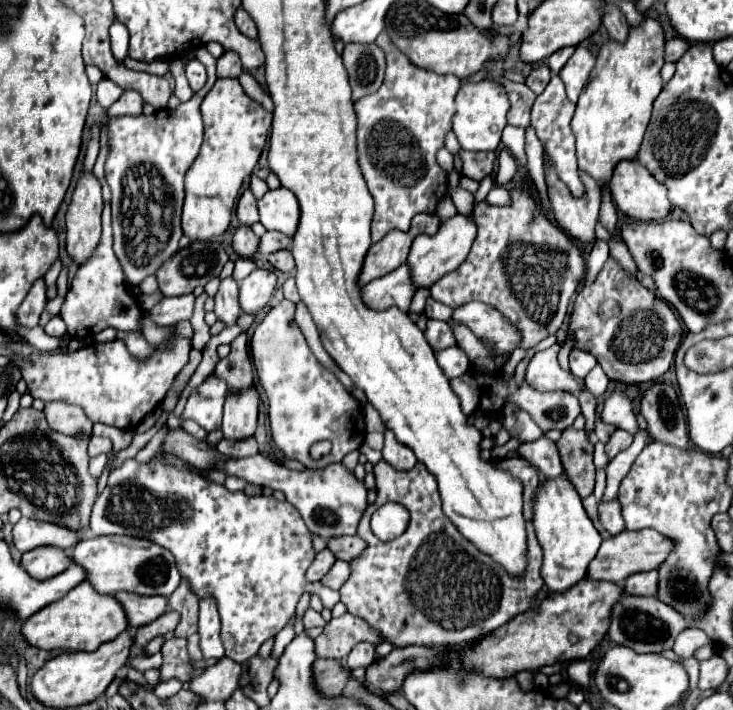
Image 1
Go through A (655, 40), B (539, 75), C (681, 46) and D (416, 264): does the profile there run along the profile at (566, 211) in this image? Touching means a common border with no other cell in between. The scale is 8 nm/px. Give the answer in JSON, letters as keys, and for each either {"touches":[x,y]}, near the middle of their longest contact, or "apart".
{"A":{"touches":[590,175]},"B":"apart","C":"apart","D":"apart"}

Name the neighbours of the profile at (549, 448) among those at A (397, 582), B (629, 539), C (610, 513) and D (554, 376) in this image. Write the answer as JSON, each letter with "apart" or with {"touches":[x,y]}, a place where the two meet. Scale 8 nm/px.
{"A":{"touches":[537,470]},"B":"apart","C":"apart","D":"apart"}

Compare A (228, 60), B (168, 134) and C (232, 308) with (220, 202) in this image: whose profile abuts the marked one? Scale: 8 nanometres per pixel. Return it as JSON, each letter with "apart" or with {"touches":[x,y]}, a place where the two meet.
{"A":{"touches":[228,76]},"B":{"touches":[201,142]},"C":"apart"}

